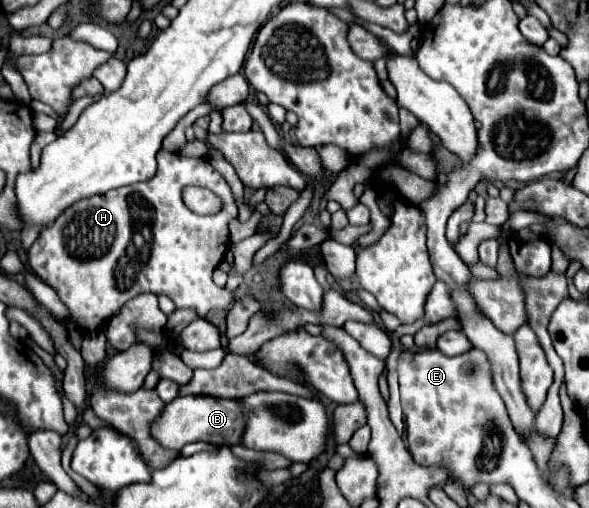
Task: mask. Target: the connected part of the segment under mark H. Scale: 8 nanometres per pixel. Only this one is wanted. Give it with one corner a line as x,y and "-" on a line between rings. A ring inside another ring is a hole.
161,149
157,153
157,163
157,175
151,181
93,195
65,209
65,213
61,213
29,249
31,269
41,281
57,291
61,301
71,309
71,319
83,331
101,329
129,299
139,293
165,293
179,309
193,307
201,317
213,309
227,309
233,301
233,295
225,293
225,289
217,287
211,279
229,245
229,223
239,215
227,181
205,157
183,157
175,151
-
187,185
211,189
225,203
223,211
217,215
191,213
183,203
183,189

